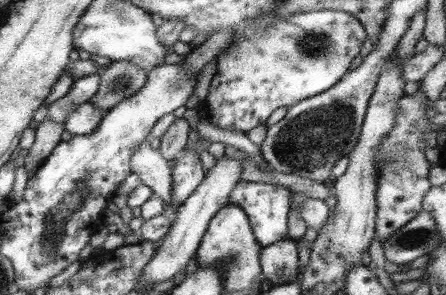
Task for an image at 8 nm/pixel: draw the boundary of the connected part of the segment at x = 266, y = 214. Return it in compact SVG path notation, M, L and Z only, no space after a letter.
M240 181L230 194L228 203L242 206L246 211L262 248L288 239L288 192L290 188L283 184Z

